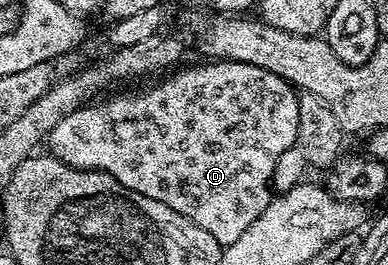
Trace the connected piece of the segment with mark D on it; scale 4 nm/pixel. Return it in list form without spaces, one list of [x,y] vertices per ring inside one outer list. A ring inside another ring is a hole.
[[[211,60],[202,64],[206,65],[179,68],[151,89],[87,104],[56,123],[48,146],[53,156],[74,169],[99,169],[124,183],[124,187],[172,207],[172,211],[192,219],[196,227],[204,227],[225,247],[236,243],[272,200],[270,180],[276,161],[288,147],[298,144],[300,107],[294,86],[264,67],[239,61]]]

